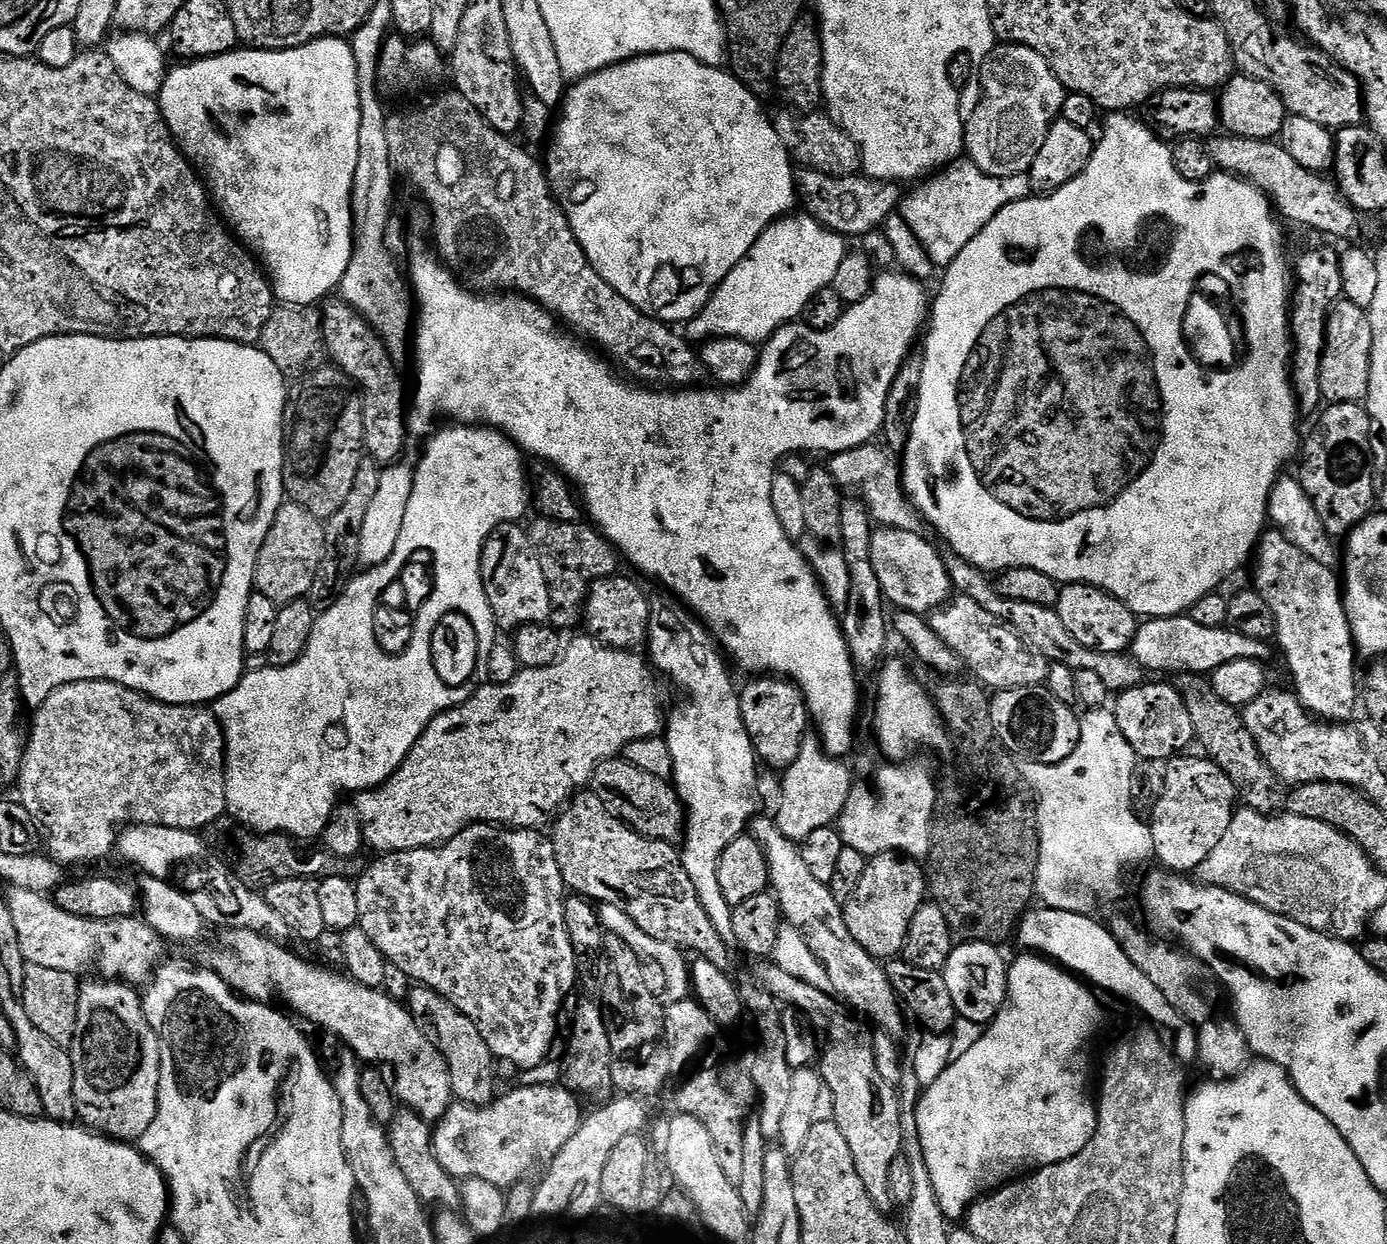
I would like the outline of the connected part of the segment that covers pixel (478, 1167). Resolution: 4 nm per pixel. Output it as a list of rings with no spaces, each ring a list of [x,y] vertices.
[[[560,1082],[555,1084],[532,1084],[529,1088],[516,1088],[505,1096],[497,1095],[487,1106],[477,1106],[452,1102],[445,1110],[444,1115],[435,1121],[432,1134],[432,1149],[450,1175],[457,1178],[478,1176],[501,1186],[508,1186],[517,1178],[523,1177],[526,1172],[540,1160],[543,1152],[551,1153],[561,1142],[568,1139],[576,1127],[580,1125],[581,1097],[564,1087]]]

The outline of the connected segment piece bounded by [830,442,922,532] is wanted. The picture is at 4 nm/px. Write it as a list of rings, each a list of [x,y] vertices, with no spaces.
[[[869,442],[860,448],[848,446],[837,451],[831,457],[833,460],[830,463],[833,478],[837,480],[841,489],[860,488],[859,495],[877,525],[917,531],[921,527],[919,524],[922,524],[922,517],[904,491],[901,465],[897,457],[895,460],[886,449],[875,448],[876,446],[875,443]]]

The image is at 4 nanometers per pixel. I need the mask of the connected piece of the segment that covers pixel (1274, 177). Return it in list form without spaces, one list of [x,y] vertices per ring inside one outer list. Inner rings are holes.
[[[1220,134],[1209,143],[1209,148],[1213,163],[1221,171],[1248,180],[1263,190],[1285,221],[1288,219],[1322,234],[1348,240],[1346,242],[1353,241],[1350,239],[1359,234],[1359,213],[1341,195],[1339,187],[1331,179],[1299,166],[1281,143]]]

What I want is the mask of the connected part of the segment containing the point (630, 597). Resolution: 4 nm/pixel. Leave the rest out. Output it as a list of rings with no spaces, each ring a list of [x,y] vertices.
[[[613,574],[595,580],[592,589],[588,591],[588,600],[584,603],[584,619],[582,621],[587,635],[601,640],[611,648],[627,648],[640,650],[647,645],[650,614],[652,613],[652,600],[644,593],[639,579],[631,580],[628,576]]]

